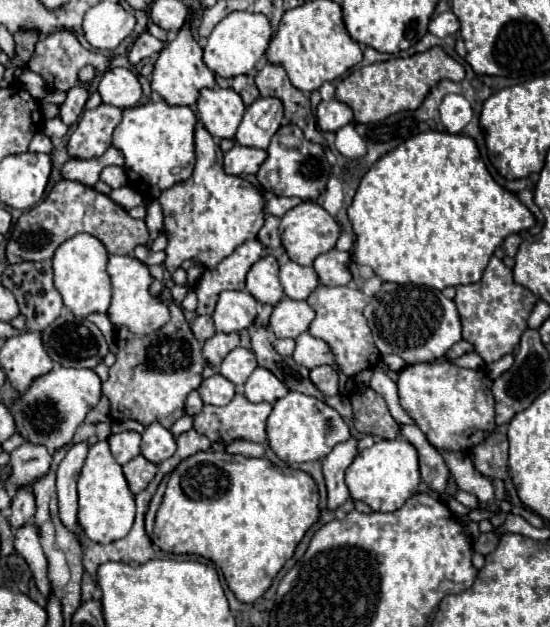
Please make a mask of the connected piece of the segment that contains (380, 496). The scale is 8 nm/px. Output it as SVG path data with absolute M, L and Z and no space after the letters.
M376 440L374 446L362 450L346 470L346 484L354 500L366 502L376 512L394 512L416 494L420 484L416 448L404 440Z

